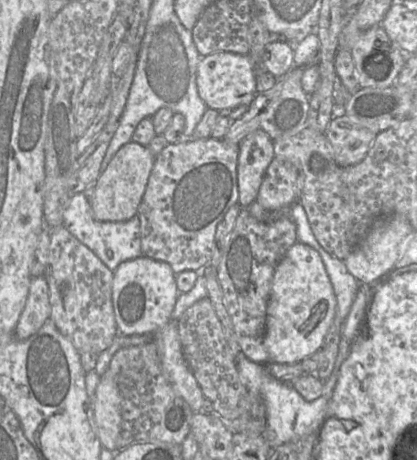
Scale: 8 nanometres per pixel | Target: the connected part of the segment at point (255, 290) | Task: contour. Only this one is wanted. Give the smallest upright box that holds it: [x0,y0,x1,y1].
[217,207,297,364]

